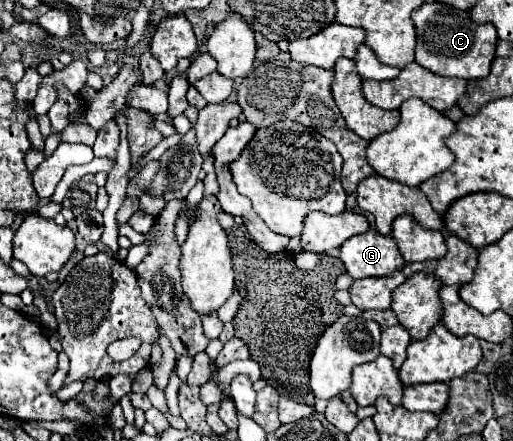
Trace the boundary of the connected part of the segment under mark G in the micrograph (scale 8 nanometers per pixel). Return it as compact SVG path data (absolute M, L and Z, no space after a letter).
M373 229L345 241L341 245L339 257L345 265L345 271L353 279L385 277L399 271L405 265L397 241Z

